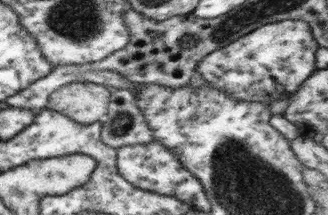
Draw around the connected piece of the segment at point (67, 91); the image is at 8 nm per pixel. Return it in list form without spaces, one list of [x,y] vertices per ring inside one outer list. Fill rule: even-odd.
[[[75,81],[50,93],[46,107],[79,124],[91,124],[108,113],[110,92],[101,84]]]

